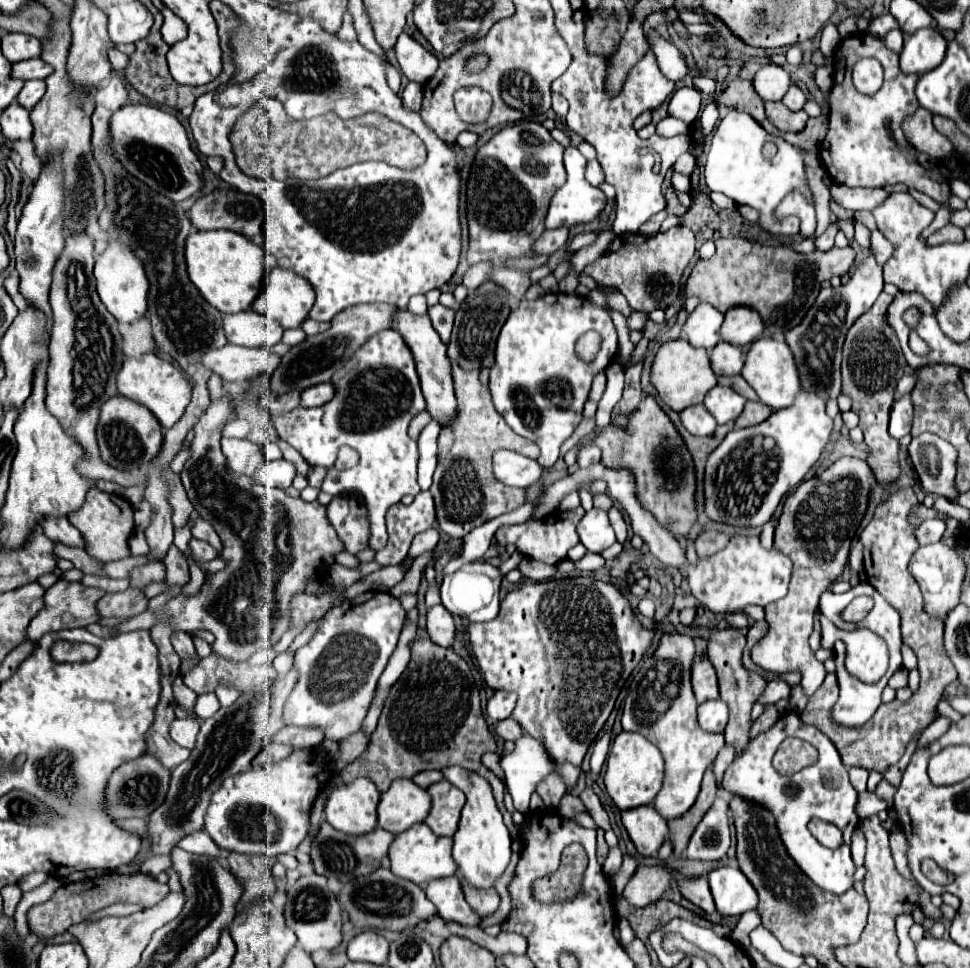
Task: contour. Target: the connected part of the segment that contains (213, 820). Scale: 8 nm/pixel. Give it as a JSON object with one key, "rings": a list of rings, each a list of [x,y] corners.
{"rings":[[[296,750],[274,766],[250,768],[224,780],[222,788],[212,794],[204,826],[222,850],[264,854],[272,858],[298,848],[308,836],[312,802],[330,776],[326,764],[316,764],[314,760],[308,762],[308,752],[310,750]]]}

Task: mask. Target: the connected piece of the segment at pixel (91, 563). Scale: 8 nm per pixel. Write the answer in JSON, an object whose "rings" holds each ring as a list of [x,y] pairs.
{"rings":[[[54,542],[54,554],[58,558],[66,558],[74,564],[74,568],[86,572],[86,574],[96,574],[102,576],[100,572],[100,562],[90,558],[86,552],[82,552],[82,548],[74,548],[74,546],[66,546],[62,542]]]}

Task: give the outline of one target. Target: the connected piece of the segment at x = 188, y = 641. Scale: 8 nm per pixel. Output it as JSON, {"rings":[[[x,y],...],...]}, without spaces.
{"rings":[[[174,632],[172,634],[172,646],[176,650],[176,654],[180,658],[190,658],[194,656],[194,644],[192,644],[192,636],[186,632]]]}

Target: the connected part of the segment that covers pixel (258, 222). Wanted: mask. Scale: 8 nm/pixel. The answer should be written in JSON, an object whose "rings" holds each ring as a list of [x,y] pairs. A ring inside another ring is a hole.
{"rings":[[[214,190],[202,198],[198,198],[192,206],[192,224],[198,230],[232,230],[238,234],[244,234],[248,238],[262,234],[262,222],[264,222],[264,212],[262,212],[262,200],[252,194],[244,194],[238,190]]]}

